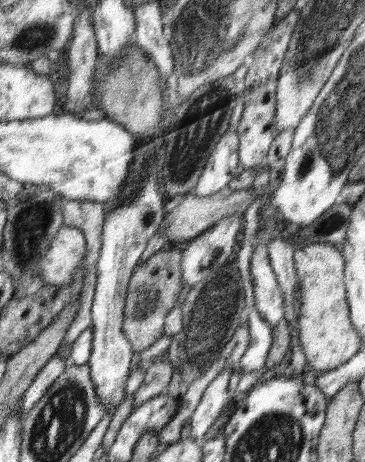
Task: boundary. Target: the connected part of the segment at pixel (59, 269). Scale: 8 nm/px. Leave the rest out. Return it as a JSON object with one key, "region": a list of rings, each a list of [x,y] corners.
{"region":[[[65,226],[52,241],[41,263],[41,275],[47,285],[64,286],[73,281],[88,253],[85,233],[80,228]]]}

